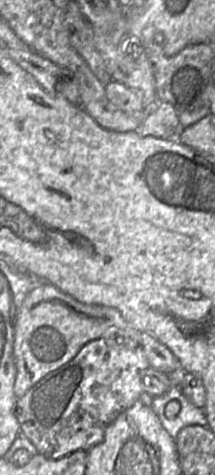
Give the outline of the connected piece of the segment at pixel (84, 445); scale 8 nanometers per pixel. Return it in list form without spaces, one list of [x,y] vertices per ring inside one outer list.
[[[104,336],[85,344],[78,354],[68,363],[47,374],[34,386],[32,386],[22,397],[18,398],[16,405],[16,417],[20,423],[21,432],[26,436],[37,449],[38,454],[44,455],[50,459],[60,459],[75,451],[88,451],[92,447],[100,444],[104,440],[106,428],[117,418],[117,416],[130,408],[138,401],[143,393],[141,372],[150,367],[150,363],[142,349],[142,347],[130,338],[123,336]]]

